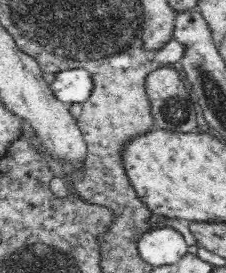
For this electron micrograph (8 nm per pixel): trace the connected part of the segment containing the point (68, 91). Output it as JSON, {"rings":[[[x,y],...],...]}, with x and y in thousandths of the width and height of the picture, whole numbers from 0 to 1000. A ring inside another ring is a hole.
{"rings":[[[327,249],[248,267],[221,315],[243,355],[310,388],[332,374],[363,381],[403,352],[412,289],[394,260]]]}

